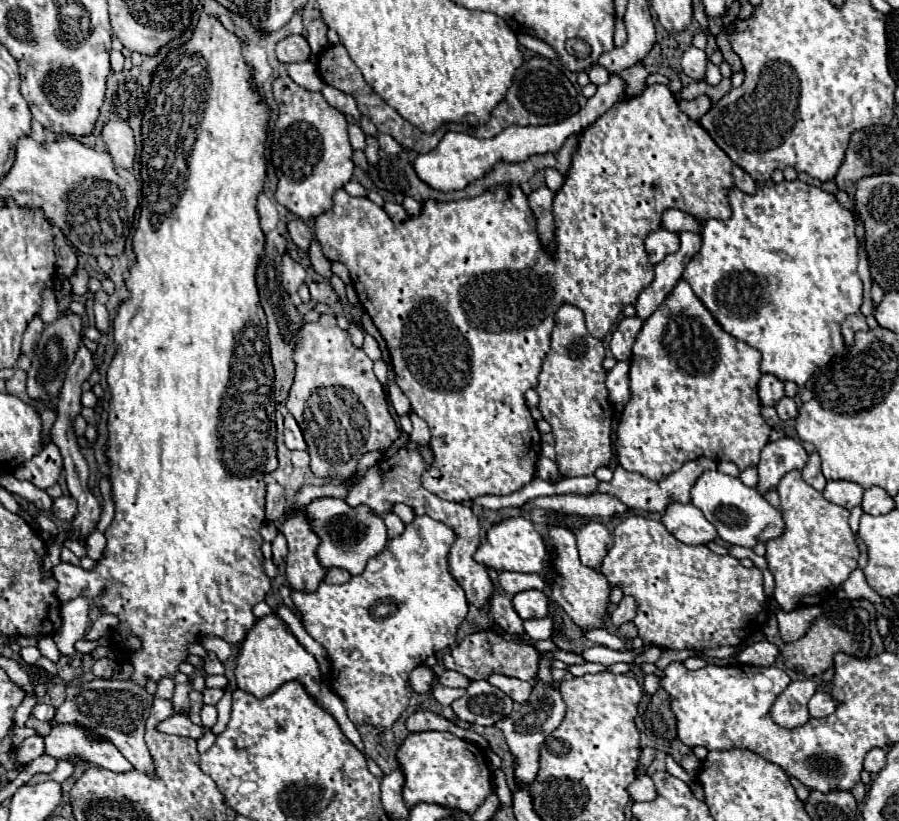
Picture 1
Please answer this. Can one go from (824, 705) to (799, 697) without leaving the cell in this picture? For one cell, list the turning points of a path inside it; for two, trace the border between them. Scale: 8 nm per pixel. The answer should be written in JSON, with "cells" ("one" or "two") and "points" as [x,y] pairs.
{"cells":"two","points":[[810,720],[808,704],[811,700],[811,697],[813,697],[813,695],[815,695],[815,693],[818,690]]}

